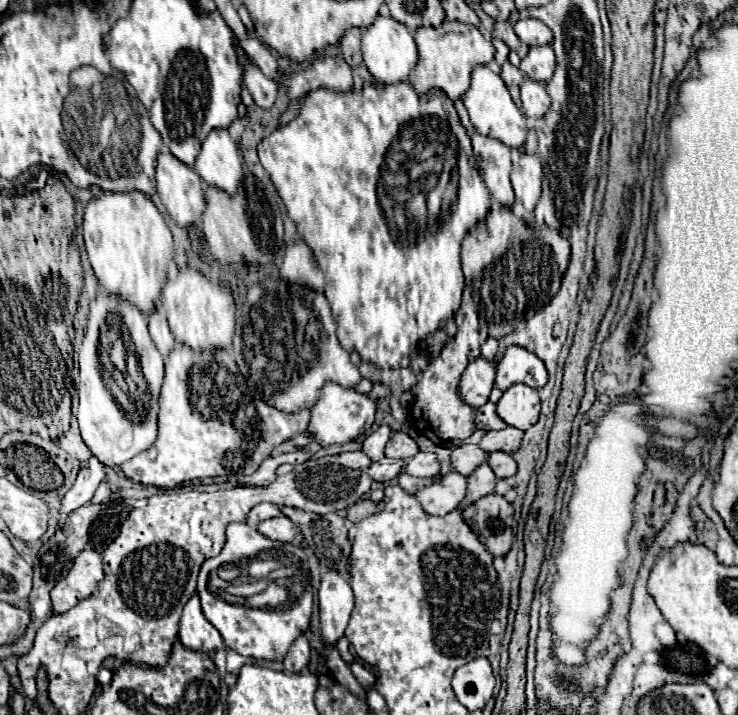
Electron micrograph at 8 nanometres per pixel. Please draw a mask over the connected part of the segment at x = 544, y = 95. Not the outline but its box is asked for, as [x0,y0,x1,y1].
[520,76,550,118]

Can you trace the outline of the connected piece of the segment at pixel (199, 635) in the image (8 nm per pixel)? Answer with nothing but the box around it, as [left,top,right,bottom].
[178,594,222,654]

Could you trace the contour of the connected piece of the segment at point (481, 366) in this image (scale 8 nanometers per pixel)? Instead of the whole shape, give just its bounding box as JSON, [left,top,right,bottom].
[458,358,494,410]

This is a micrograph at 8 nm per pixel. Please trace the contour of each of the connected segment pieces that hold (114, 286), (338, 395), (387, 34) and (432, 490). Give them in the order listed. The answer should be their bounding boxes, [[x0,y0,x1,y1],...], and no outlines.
[[84,192,172,312],[308,382,376,446],[362,16,418,84],[414,472,466,516]]

